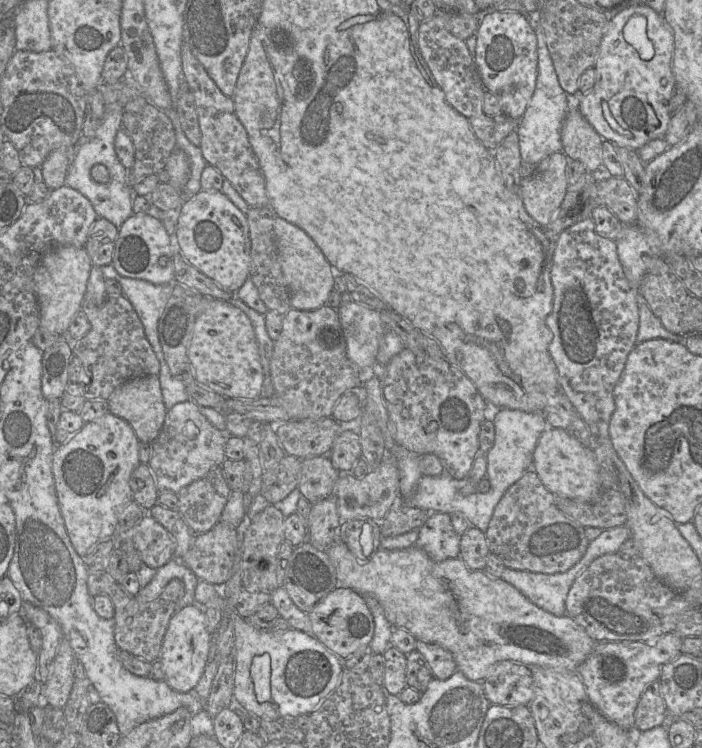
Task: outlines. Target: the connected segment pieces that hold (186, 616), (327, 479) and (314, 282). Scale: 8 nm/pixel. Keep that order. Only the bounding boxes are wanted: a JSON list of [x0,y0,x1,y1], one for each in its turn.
[[159,603,211,692],[298,455,340,504],[274,215,333,310]]

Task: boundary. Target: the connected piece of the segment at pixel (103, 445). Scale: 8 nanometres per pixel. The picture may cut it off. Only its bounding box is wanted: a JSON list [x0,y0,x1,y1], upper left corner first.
[52,413,141,558]

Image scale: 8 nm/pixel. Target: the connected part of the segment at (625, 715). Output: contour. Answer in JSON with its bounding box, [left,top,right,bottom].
[576,632,683,731]

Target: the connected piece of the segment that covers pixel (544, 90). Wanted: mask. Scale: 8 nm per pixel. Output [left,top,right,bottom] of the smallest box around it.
[516,8,569,166]

